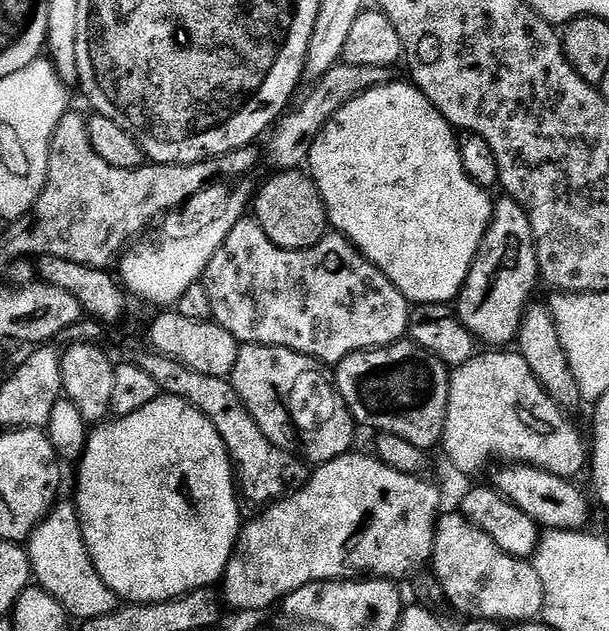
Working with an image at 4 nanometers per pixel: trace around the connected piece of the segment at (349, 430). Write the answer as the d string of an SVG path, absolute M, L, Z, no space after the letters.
M241 344L238 362L230 377L232 389L238 394L244 408L252 415L254 422L274 442L274 446L283 452L290 452L301 461L309 460L312 466L326 464L337 460L340 456L349 455L353 451L352 439L356 436L358 425L352 419L352 413L344 404L340 393L336 391L335 383L326 373L325 365L313 356L303 356L289 348L271 348L261 344Z

